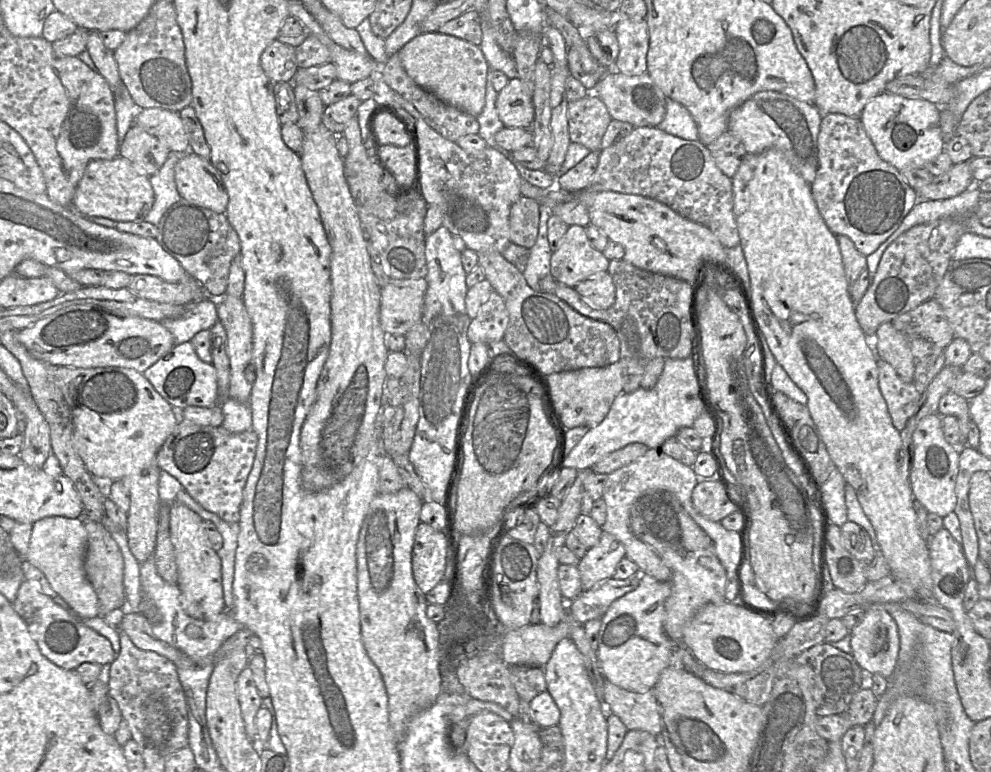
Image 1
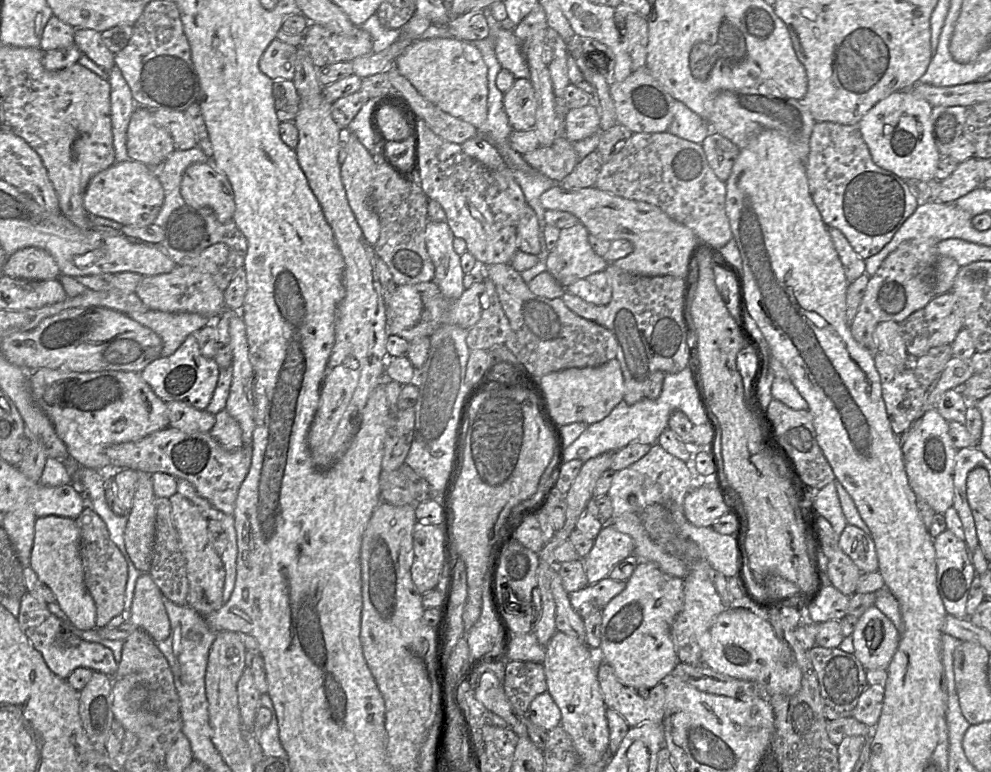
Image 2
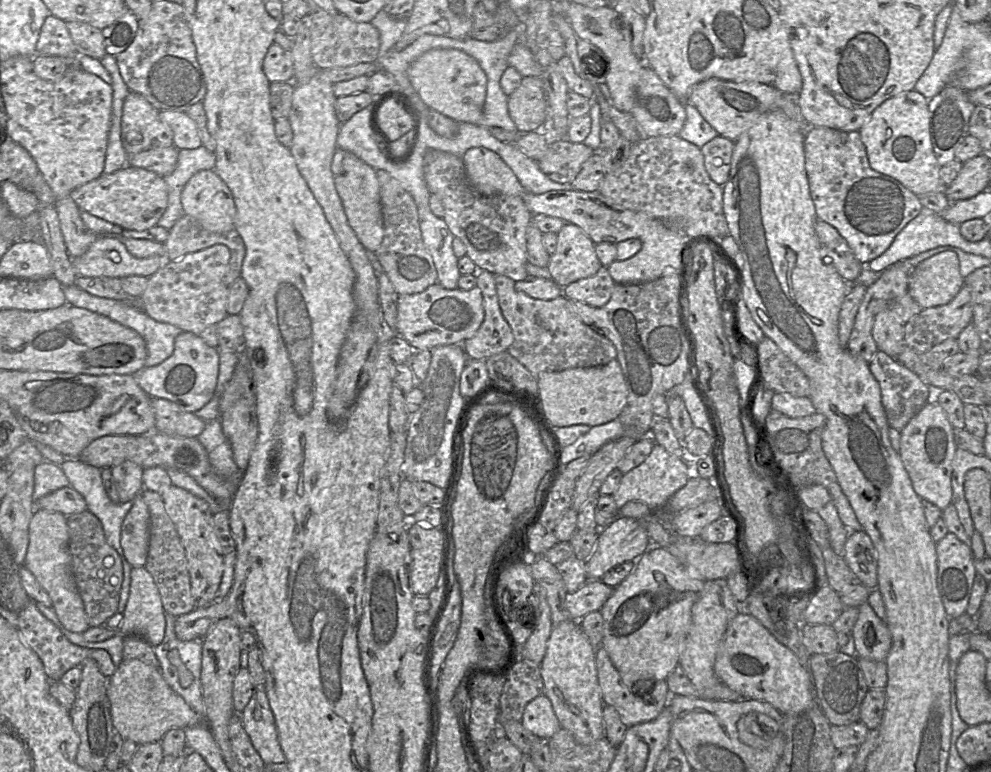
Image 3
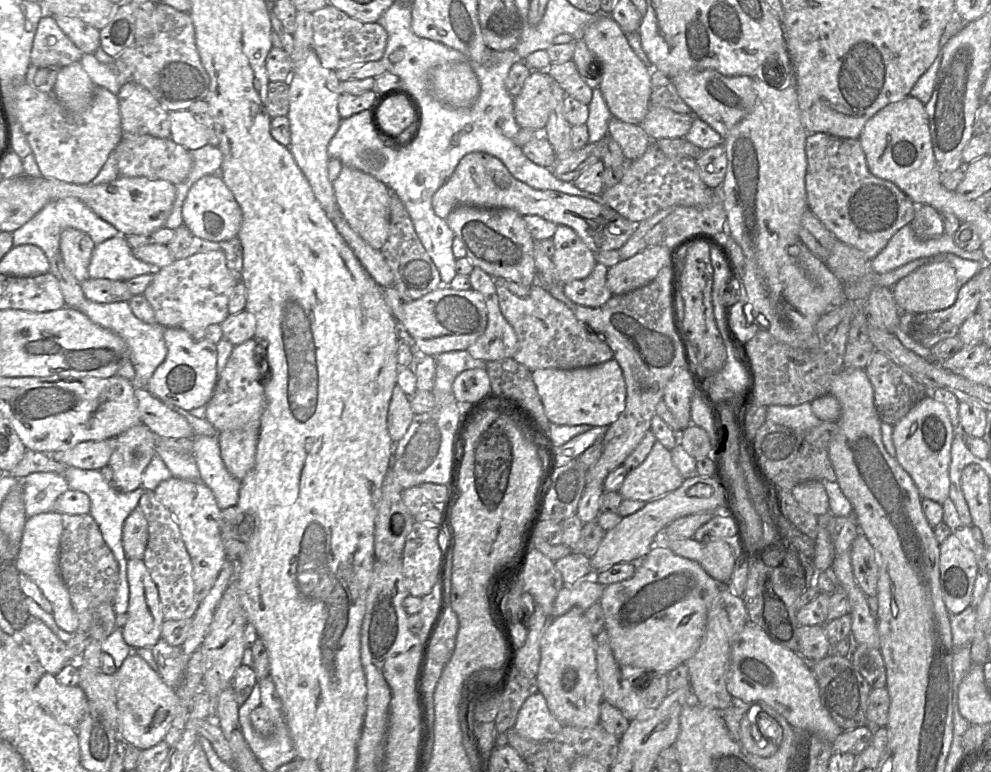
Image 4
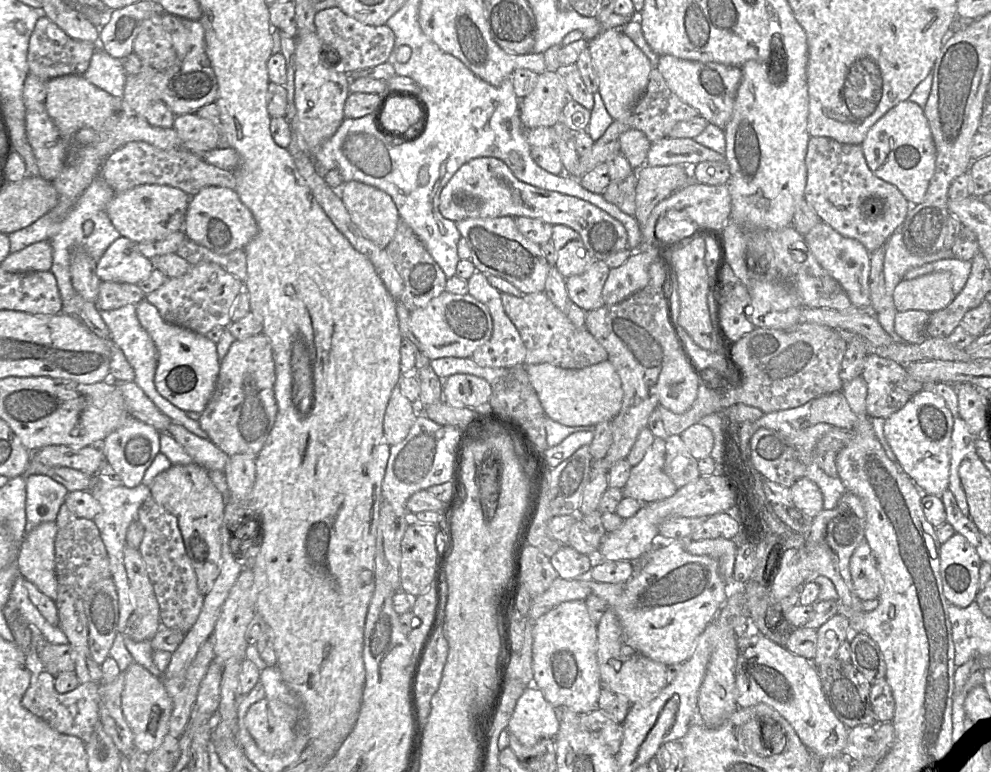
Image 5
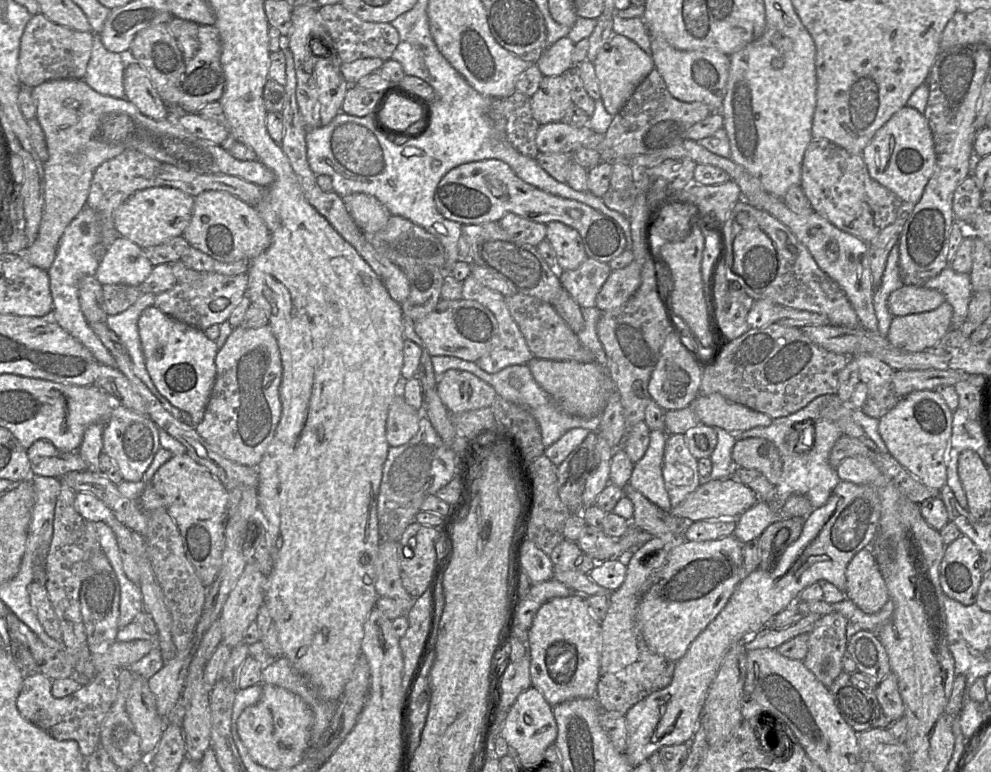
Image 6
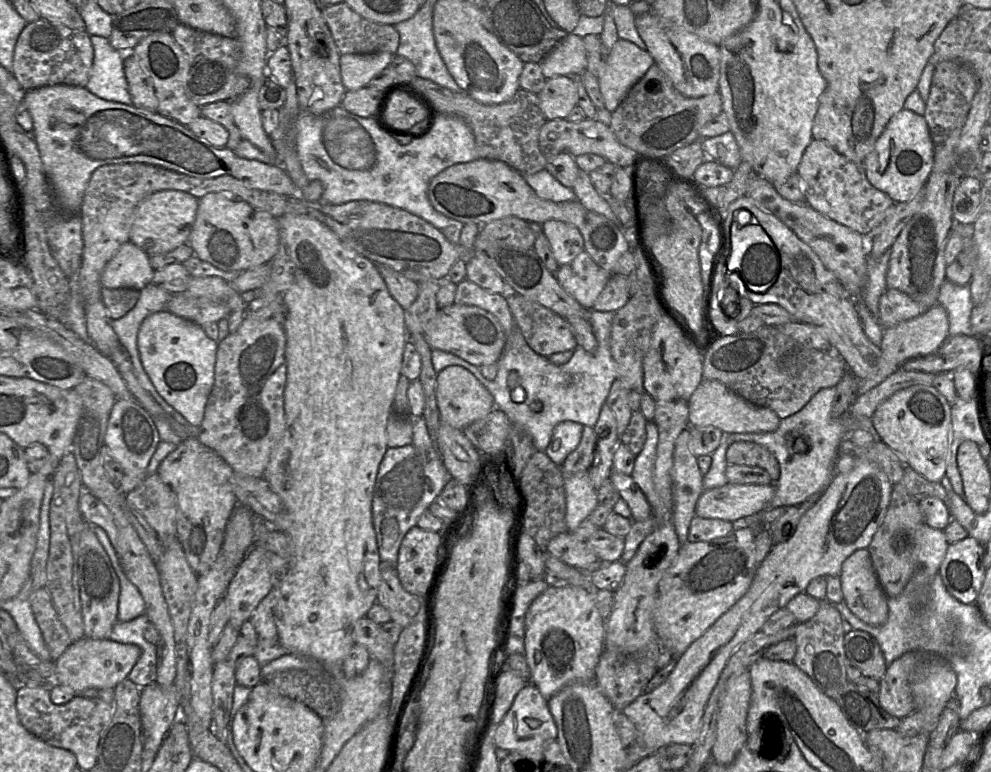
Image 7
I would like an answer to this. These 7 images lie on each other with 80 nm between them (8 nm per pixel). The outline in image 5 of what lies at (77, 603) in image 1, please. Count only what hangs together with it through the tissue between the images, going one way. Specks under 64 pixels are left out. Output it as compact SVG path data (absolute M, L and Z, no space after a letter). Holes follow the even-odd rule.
M56 521L43 522L25 533L17 551L16 563L22 576L55 601L57 579L55 573Z

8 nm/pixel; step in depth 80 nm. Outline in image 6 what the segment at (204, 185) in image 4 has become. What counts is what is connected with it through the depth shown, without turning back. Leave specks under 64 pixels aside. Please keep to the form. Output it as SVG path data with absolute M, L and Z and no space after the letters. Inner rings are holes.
M207 190L195 196L192 217L183 235L193 247L226 263L251 260L271 243L269 229L256 208L219 190Z

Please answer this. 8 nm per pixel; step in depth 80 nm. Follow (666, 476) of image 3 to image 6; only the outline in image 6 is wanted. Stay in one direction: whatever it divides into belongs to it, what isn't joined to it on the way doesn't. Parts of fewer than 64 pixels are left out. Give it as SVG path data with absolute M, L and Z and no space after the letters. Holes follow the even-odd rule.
M666 430L650 431L650 441L644 456L634 464L629 485L665 512L672 506L662 475Z

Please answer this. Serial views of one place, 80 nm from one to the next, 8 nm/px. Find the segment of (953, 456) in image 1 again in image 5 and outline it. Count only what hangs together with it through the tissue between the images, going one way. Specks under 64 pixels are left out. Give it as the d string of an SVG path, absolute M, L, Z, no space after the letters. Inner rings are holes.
M930 387L915 394L899 411L885 419L884 436L899 467L923 495L942 497L949 486L950 444L954 417L945 400Z

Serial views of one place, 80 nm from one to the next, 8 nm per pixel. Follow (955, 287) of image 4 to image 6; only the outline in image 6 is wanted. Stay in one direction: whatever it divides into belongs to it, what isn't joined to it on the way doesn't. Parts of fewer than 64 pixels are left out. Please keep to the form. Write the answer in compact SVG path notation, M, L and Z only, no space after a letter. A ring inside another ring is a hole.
M902 285L894 290L888 300L889 311L893 317L932 311L946 301L936 289L923 285Z

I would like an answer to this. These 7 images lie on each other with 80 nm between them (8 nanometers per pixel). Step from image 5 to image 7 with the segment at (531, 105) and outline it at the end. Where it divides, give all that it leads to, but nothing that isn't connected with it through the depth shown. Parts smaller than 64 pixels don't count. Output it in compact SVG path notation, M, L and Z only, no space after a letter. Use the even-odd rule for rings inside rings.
M570 76L547 79L538 95L539 107L547 121L566 119L578 103L578 91Z

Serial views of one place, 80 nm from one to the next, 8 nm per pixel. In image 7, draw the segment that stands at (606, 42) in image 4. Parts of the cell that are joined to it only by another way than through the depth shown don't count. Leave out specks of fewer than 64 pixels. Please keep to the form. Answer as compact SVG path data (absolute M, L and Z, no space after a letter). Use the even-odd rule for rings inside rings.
M618 39L606 58L604 74L598 79L605 108L614 112L654 63L647 50Z

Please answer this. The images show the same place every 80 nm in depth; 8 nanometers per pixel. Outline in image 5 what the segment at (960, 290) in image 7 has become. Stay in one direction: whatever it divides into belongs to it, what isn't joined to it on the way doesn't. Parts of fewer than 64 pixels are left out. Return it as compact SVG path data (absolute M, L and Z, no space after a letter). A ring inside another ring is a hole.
M949 257L914 267L906 272L904 279L911 280L925 274L946 271L951 275L952 290L955 296L957 296L968 280L971 267L971 261L963 261L955 257Z

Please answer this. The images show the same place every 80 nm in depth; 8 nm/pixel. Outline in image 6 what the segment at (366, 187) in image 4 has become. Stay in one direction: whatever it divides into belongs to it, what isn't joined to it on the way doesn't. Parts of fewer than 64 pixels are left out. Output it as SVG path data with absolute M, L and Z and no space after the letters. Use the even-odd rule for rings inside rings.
M352 193L342 198L351 217L365 234L374 234L382 230L392 215L374 196Z

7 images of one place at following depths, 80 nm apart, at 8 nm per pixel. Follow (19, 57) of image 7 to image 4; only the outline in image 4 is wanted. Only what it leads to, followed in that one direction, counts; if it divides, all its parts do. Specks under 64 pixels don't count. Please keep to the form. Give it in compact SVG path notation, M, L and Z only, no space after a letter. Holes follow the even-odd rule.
M52 14L40 19L30 53L32 65L63 68L79 62L82 55L83 52L61 30Z

